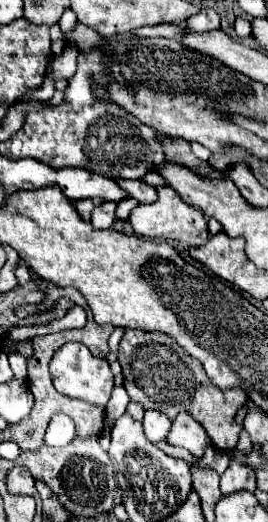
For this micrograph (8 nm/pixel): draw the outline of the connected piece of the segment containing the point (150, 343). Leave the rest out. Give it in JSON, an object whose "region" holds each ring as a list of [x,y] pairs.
{"region":[[[126,329],[126,335],[118,347],[118,361],[122,363],[124,389],[130,399],[140,403],[144,409],[156,409],[170,421],[180,411],[188,411],[206,429],[212,445],[220,451],[234,451],[238,433],[242,427],[234,421],[236,409],[246,403],[242,389],[218,389],[210,385],[200,361],[190,357],[170,335],[148,333],[142,329]]]}

